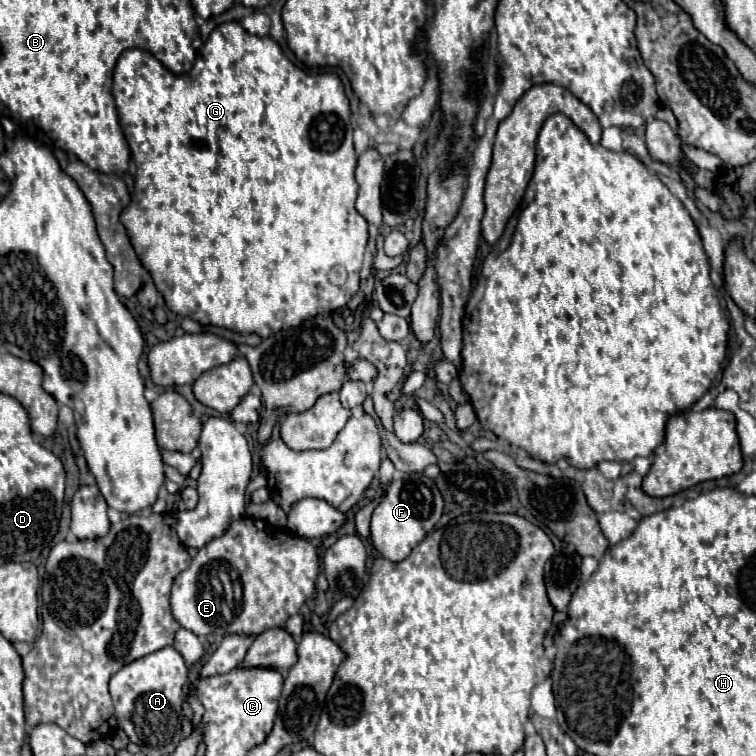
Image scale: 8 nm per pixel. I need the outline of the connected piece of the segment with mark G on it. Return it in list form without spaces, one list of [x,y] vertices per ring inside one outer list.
[[[222,23],[210,33],[206,45],[200,51],[198,69],[200,71],[192,67],[190,73],[182,75],[170,73],[158,59],[154,59],[152,53],[142,49],[126,49],[114,67],[112,95],[116,99],[120,127],[126,135],[132,151],[132,161],[136,165],[134,195],[130,205],[122,211],[120,221],[126,227],[126,233],[142,267],[152,275],[156,289],[164,295],[166,307],[172,309],[176,315],[190,317],[202,325],[224,327],[234,333],[258,333],[260,337],[268,337],[280,329],[296,327],[310,317],[328,315],[332,311],[344,309],[342,305],[346,305],[358,291],[358,273],[368,243],[368,223],[354,209],[354,201],[358,195],[358,183],[354,179],[356,155],[352,145],[350,107],[348,99],[344,97],[340,77],[334,73],[304,73],[282,53],[280,45],[274,39],[270,39],[268,35],[250,35],[240,23]]]

